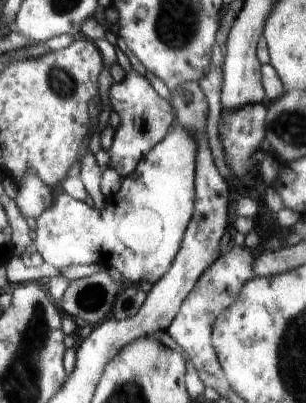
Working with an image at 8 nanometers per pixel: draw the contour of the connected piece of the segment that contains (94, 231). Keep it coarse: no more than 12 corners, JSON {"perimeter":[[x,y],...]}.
{"perimeter":[[178,124],[104,210],[68,194],[38,260],[170,274],[194,222],[198,138]]}

